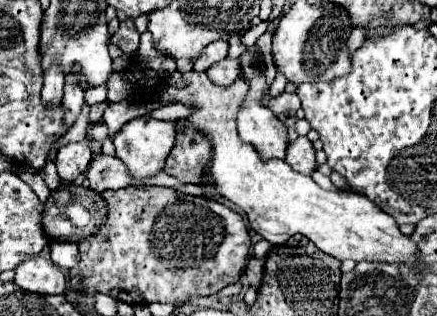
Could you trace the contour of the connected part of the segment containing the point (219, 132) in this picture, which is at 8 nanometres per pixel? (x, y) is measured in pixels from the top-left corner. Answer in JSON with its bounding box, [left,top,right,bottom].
[157,71,421,269]

